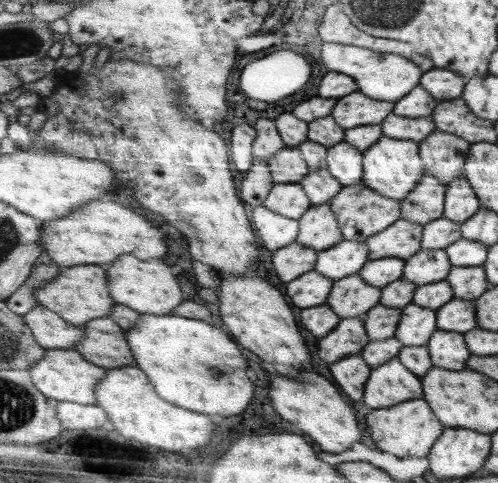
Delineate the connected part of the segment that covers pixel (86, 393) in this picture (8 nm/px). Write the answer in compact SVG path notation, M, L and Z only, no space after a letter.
M75 348L48 349L46 357L38 361L38 364L34 365L30 371L34 378L34 384L46 396L60 401L79 402L83 405L98 405L96 387L108 375L107 368L86 360L84 354Z

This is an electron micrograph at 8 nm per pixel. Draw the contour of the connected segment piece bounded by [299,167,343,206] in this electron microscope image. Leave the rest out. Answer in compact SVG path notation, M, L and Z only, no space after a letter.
M324 167L304 176L299 184L312 206L329 203L343 188L343 185L339 184Z

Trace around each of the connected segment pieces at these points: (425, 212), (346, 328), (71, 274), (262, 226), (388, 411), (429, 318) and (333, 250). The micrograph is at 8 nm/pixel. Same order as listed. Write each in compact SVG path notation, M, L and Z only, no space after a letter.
M426 173L421 183L400 201L401 219L424 226L433 220L441 219L444 216L447 191L446 182Z
M342 318L341 321L318 340L318 356L331 365L350 354L360 353L369 344L364 318Z
M81 264L63 268L62 273L54 281L36 287L36 296L42 306L81 327L94 319L111 317L113 308L118 304L110 292L108 267L99 264Z
M264 206L254 207L252 212L254 230L258 232L262 244L269 251L278 251L297 243L297 237L300 235L300 220L280 216Z
M424 397L420 400L408 400L390 408L372 409L372 412L366 415L366 426L377 448L393 454L398 459L427 458L436 438L444 434L444 425L438 422L437 416L434 416Z
M410 303L401 309L401 322L398 324L395 337L402 342L403 346L422 346L429 342L437 329L436 311Z
M343 239L342 243L326 248L317 255L317 264L313 270L335 282L357 274L368 260L369 248L365 242Z

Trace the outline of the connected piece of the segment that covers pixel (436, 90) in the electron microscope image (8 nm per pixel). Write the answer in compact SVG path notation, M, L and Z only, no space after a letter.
M434 68L434 70L422 74L420 86L422 86L426 92L430 92L430 96L432 96L436 102L441 102L461 98L467 81L468 80L458 74L458 72Z

